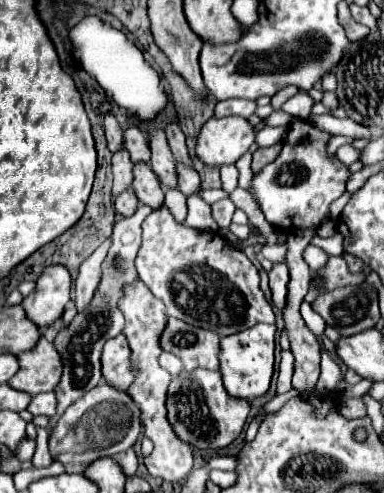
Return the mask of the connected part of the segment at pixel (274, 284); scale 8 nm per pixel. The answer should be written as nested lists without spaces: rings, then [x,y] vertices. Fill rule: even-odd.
[[[285,263],[273,265],[269,271],[269,287],[271,287],[271,299],[277,309],[285,309],[287,303],[287,283],[289,283],[289,271]]]

